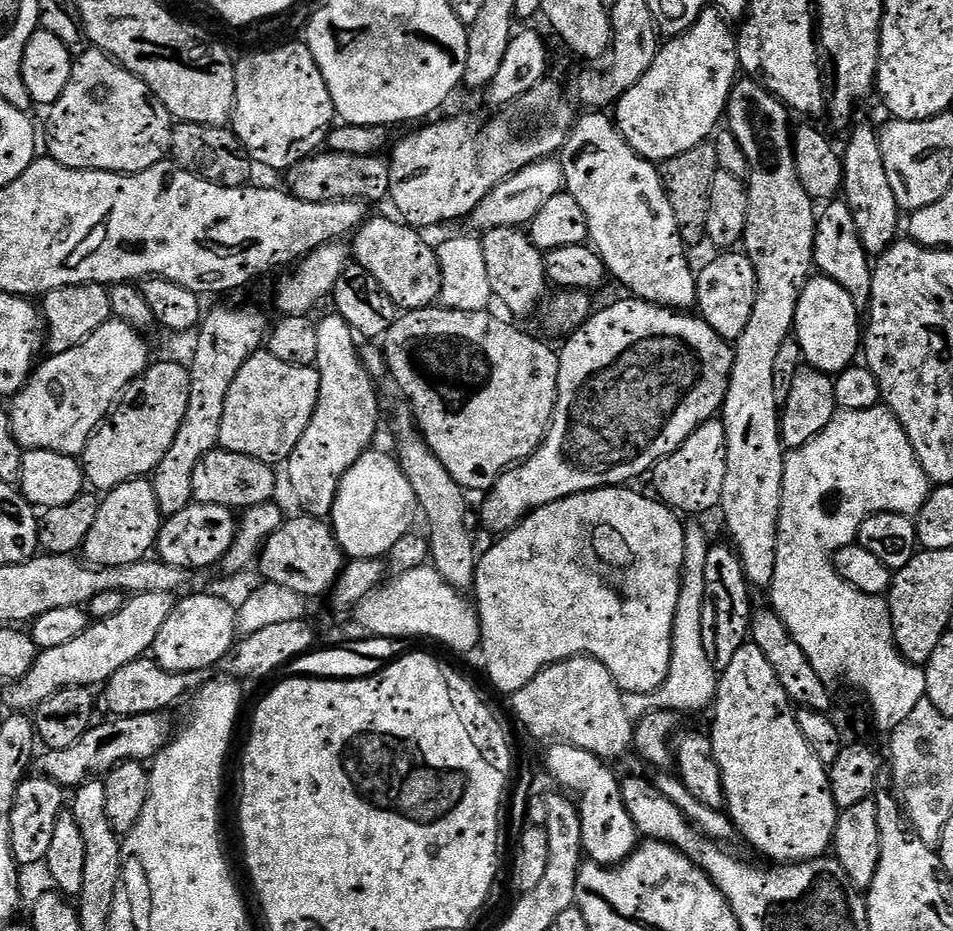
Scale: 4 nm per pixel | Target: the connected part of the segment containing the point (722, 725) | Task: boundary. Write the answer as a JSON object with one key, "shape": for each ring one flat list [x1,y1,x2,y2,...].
{"shape":[[746,642,738,650,738,654,734,654,734,658,730,658,728,665,719,673,714,701,715,708,716,717,712,720,712,732,710,731,713,748,712,756,716,760,717,770,722,778,726,811,731,816,737,833,743,839,745,836,762,855,769,856,772,859,769,861,772,862,799,862,801,860,821,859,827,853,824,851,829,851,832,848,832,835,836,829,836,817,838,815,832,792,828,788,828,768,812,753,810,746,806,746,806,738,802,738,802,730,798,730,796,712,789,701,786,690,782,690,782,682,778,682,778,674,774,674,774,666,770,666,770,662,766,662,766,654,762,654,762,650,758,650,756,644]]}

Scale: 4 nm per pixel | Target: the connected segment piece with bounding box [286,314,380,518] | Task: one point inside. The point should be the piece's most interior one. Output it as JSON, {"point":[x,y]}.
{"point":[343,424]}

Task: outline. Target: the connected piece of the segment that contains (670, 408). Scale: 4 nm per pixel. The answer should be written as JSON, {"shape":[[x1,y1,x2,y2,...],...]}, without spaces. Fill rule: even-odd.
{"shape":[[627,298,620,300,617,304,612,304,609,308,593,311,592,315,575,329,567,337,564,349,558,352,558,376,556,378,556,405,552,411,552,421,548,424,548,429,544,435,544,440,534,450,534,454,527,460,517,463,515,466,503,472,496,480,494,487,487,493,484,505,480,508,480,520,495,534,511,532,529,512,545,508,548,504,553,504,559,500,564,500,567,496,577,496,580,492,592,492,596,488,611,488,613,486,624,486,635,476,647,473,656,467,658,461,665,456,671,456,673,452,678,452,683,442,700,424,713,419,721,411,724,395,728,389,728,379,732,373,732,357,734,348,727,340,723,340,704,320,692,314,685,314,680,310,671,308,660,308,657,304,647,304,644,300]]}

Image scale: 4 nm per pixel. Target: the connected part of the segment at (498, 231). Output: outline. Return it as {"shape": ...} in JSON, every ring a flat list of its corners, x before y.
{"shape":[[490,228,483,233,481,246,493,297,496,300,500,299,516,316,528,316,536,307,539,309,545,299,544,291,550,288,550,281,544,269,545,253,532,245,531,235,520,228]]}

